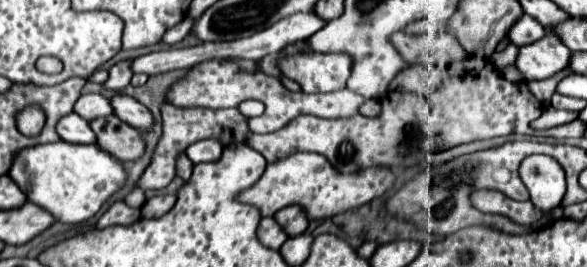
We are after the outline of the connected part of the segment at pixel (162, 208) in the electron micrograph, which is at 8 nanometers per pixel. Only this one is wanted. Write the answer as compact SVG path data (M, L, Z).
M156 195L142 205L142 217L154 219L168 213L176 203L176 195Z

